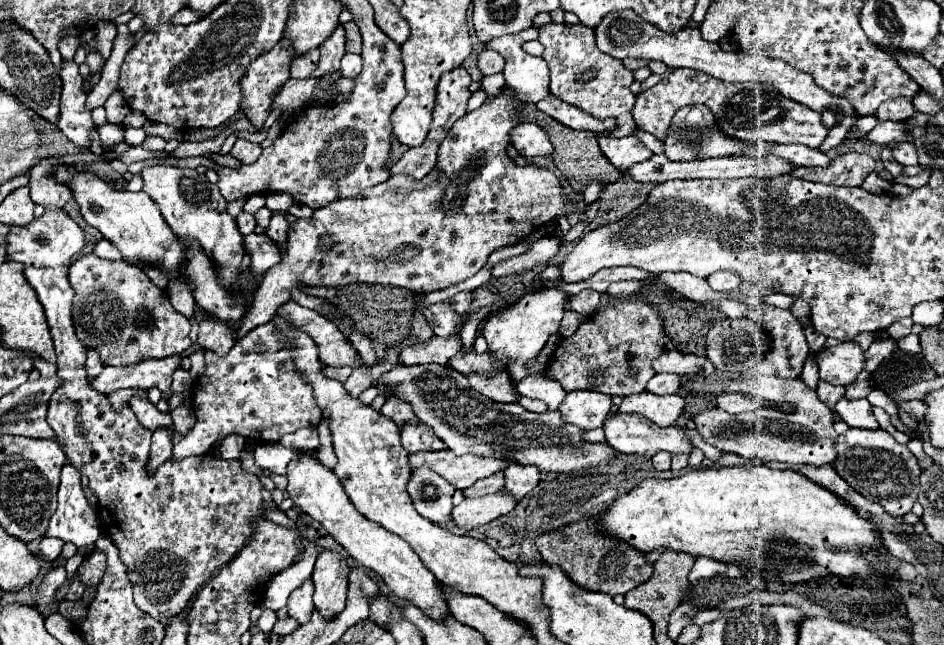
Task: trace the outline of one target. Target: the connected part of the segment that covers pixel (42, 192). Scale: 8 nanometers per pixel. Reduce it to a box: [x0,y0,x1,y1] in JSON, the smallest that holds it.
[31,158,71,208]

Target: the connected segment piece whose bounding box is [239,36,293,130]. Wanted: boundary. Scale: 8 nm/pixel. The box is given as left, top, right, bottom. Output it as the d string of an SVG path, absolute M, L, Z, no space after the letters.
M281 38L279 44L275 44L269 52L263 52L259 58L255 58L245 76L241 78L239 86L241 86L241 92L243 92L243 100L241 100L241 112L249 118L249 122L253 124L255 130L261 130L269 112L271 112L271 104L273 104L273 98L275 98L275 92L291 78L289 74L289 64L291 64L291 58L293 56L293 48L291 48L291 40L289 38Z

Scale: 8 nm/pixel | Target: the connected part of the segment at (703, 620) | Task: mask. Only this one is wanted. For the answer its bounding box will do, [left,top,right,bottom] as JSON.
[693,610,723,626]

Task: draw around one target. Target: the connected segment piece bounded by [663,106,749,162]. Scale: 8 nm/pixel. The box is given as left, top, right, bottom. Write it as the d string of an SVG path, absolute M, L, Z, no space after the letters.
M685 106L675 114L675 120L671 124L671 132L667 134L665 144L665 156L669 160L701 160L701 158L715 158L715 156L731 156L739 154L741 150L747 150L749 144L743 144L739 140L731 140L729 136L723 136L719 132L711 110L707 106Z

